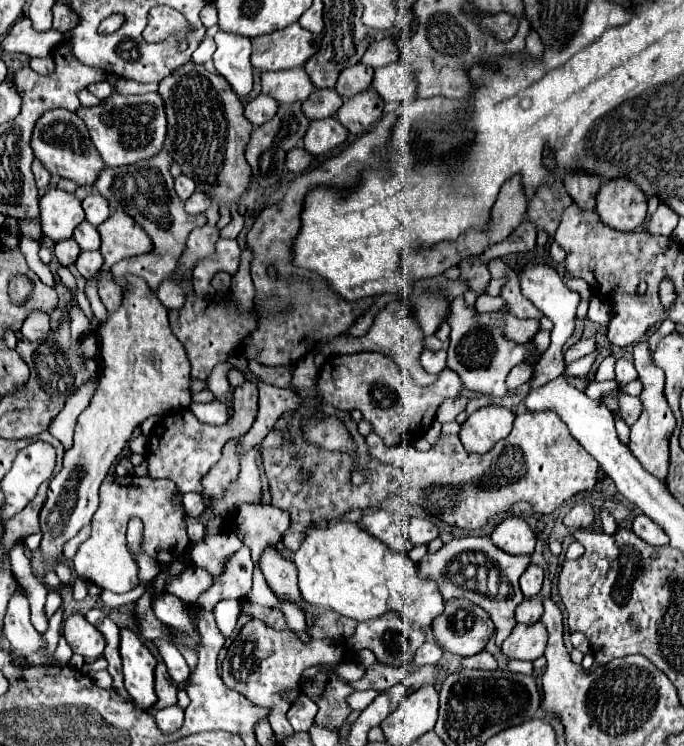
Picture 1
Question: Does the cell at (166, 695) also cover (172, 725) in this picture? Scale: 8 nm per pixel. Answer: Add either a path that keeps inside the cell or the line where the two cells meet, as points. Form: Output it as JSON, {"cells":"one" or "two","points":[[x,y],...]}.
{"cells":"two","points":[[152,712],[156,710],[166,709],[168,706],[176,705]]}

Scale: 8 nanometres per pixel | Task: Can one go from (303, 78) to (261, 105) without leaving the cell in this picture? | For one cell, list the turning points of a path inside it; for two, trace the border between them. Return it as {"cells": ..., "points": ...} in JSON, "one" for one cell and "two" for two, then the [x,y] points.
{"cells":"two","points":[[261,93],[266,94],[266,96],[271,96],[272,98],[274,98],[274,100],[276,100],[276,102],[278,102],[279,105]]}

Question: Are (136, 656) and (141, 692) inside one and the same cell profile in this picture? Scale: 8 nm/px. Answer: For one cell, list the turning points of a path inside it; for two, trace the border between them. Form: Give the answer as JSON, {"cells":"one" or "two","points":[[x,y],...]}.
{"cells":"one","points":[[146,674]]}

